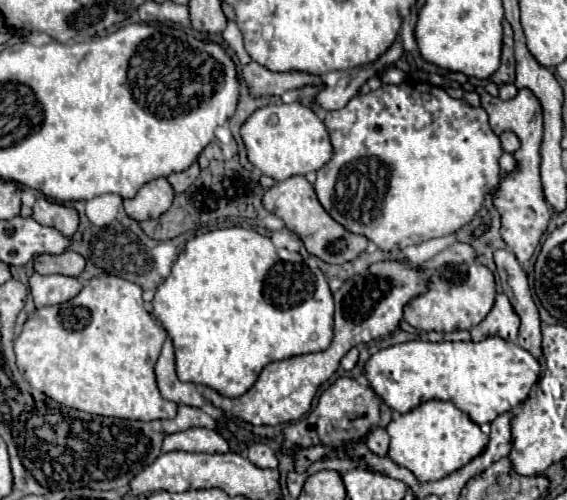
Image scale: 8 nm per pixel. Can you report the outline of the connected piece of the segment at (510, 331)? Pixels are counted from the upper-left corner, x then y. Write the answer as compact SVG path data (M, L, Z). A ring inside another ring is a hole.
M498 294L488 316L478 326L474 326L470 334L474 342L480 342L488 336L500 336L508 342L516 342L518 328L520 328L520 316L516 314L508 298L504 294Z

